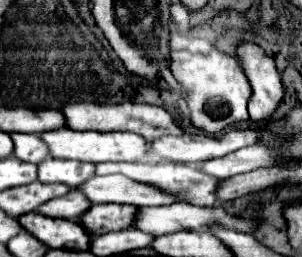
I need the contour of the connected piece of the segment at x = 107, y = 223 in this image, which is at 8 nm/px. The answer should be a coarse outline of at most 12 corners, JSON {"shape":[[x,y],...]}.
{"shape":[[92,205],[80,225],[90,237],[132,227],[136,207]]}

